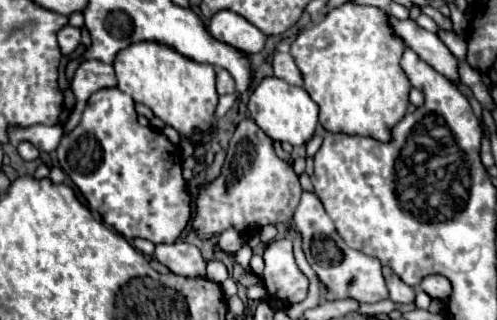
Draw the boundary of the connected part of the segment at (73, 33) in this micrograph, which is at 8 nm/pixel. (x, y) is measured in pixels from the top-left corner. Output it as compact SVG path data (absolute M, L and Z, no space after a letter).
M65 25L59 29L57 33L59 37L59 47L61 47L61 53L63 55L69 55L75 51L75 47L79 45L81 41L81 31L77 27L71 27L71 25Z

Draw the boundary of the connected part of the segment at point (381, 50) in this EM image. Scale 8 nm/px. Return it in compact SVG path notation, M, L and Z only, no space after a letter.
M353 3L331 9L321 23L309 31L301 31L291 43L291 55L301 71L303 87L319 105L319 123L323 129L329 133L373 137L381 143L389 143L391 129L403 119L409 107L411 85L399 65L403 51L405 45L401 45L401 41L389 33L389 25L385 25L385 11Z

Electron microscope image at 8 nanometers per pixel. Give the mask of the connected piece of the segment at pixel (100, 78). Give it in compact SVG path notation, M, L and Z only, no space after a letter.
M83 61L71 83L77 103L75 103L69 119L63 125L63 133L67 135L71 129L77 127L91 93L105 89L105 87L115 87L115 85L117 85L117 79L115 79L115 71L111 65L107 65L103 61Z

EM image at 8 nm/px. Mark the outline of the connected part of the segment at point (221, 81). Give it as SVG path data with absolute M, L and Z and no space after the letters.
M217 69L217 93L219 95L235 93L235 79L225 69Z

